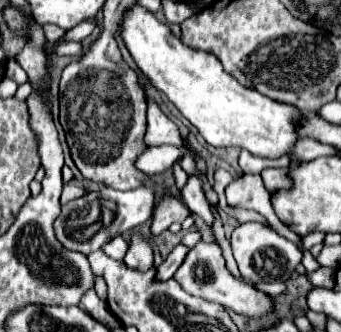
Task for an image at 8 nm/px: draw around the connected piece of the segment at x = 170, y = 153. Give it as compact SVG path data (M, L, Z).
M161 145L158 148L146 148L144 154L138 158L138 168L146 174L164 174L172 168L174 160L180 154L188 153L186 146L174 148L174 146Z

